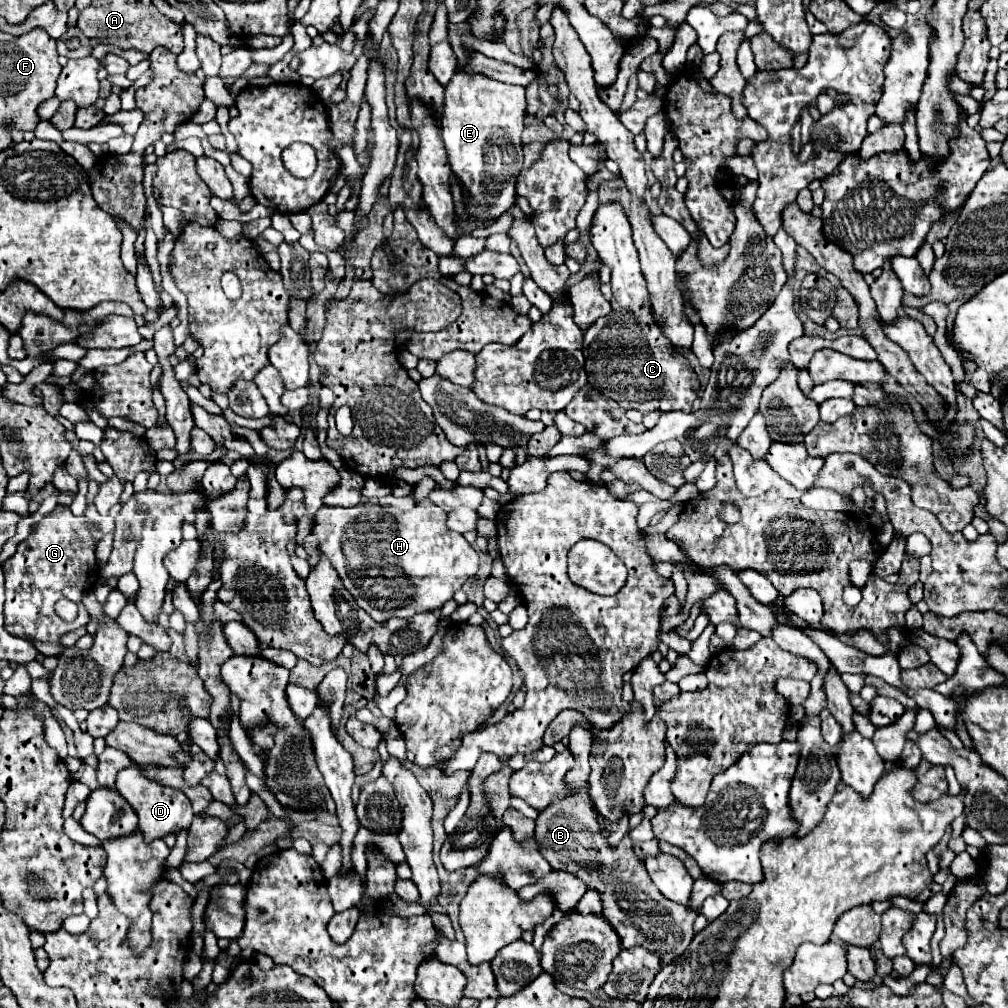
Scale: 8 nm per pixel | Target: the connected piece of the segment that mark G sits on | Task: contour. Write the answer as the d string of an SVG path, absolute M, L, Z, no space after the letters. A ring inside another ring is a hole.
M57 506L49 516L45 516L31 536L19 544L15 556L5 564L5 630L13 636L31 636L41 642L59 642L59 638L79 626L89 622L89 614L81 602L83 592L93 588L99 580L99 566L95 558L95 546L89 532L85 516L73 516L69 508ZM59 598L69 598L79 606L79 616L71 624L63 622L55 614L55 602Z

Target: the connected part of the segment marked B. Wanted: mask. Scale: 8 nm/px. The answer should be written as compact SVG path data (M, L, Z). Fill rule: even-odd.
M573 728L569 734L569 752L575 758L575 766L567 772L567 794L561 800L551 802L537 818L535 842L541 856L549 862L551 870L565 870L585 882L589 890L595 890L603 902L603 918L613 926L623 942L623 948L645 946L661 954L661 966L671 962L675 956L685 952L693 940L693 920L697 914L685 910L675 902L667 900L651 882L645 864L635 856L631 836L625 834L619 846L607 846L603 830L599 830L597 812L587 794L589 778L589 752L591 732L585 728ZM635 916L649 916L649 920L635 920Z

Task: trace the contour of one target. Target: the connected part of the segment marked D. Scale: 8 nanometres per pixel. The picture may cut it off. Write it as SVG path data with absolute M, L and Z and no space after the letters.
M133 764L131 768L125 768L123 772L119 772L117 776L117 784L115 790L131 804L131 808L135 810L139 824L137 830L143 834L145 842L153 842L155 838L165 838L167 834L177 834L179 830L189 830L191 822L193 822L193 810L191 810L191 802L189 798L181 792L181 790L173 790L173 788L165 788L159 786L153 780L147 780L141 770L137 768L137 764Z

